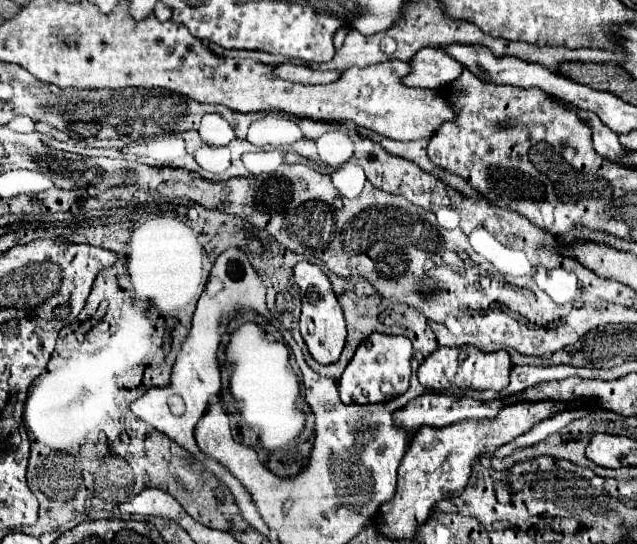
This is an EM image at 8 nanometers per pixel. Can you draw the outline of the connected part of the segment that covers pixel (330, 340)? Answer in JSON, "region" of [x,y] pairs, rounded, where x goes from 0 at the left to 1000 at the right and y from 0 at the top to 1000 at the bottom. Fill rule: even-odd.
{"region":[[[471,480],[462,491],[462,513],[471,528],[471,546],[474,546],[474,583],[471,583],[471,612],[474,623],[487,645],[487,653],[505,667],[527,667],[537,642],[540,642],[540,627],[543,627],[543,594],[540,594],[540,579],[537,568],[527,553],[527,542],[521,535],[521,524],[515,517],[515,509],[505,502],[505,494],[499,487],[490,487],[484,480]]]}

